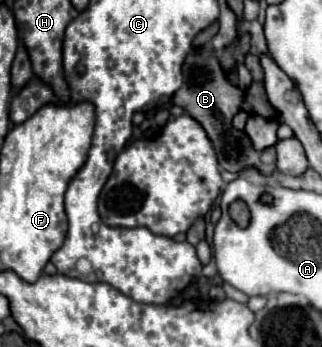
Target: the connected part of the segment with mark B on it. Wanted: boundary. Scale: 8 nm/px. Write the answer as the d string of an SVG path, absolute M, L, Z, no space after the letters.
M207 42L201 48L193 48L189 56L185 58L181 72L183 72L183 86L175 92L175 104L185 108L185 112L203 126L203 130L207 132L217 152L217 160L221 168L227 172L237 172L237 174L245 172L247 168L255 168L259 174L271 176L275 170L275 160L277 160L273 146L259 152L253 148L245 130L233 128L233 116L237 114L241 106L243 92L227 80L225 70L221 68L211 44Z

